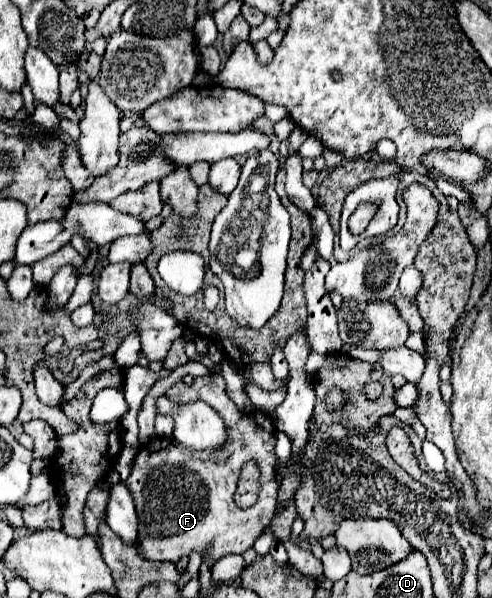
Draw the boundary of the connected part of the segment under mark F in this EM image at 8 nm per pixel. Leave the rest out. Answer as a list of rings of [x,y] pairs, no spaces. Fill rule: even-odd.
[[[213,372],[211,376],[205,378],[195,378],[193,384],[185,384],[181,380],[177,380],[167,392],[165,396],[171,398],[173,402],[178,404],[186,404],[193,400],[203,400],[209,406],[215,408],[215,412],[223,418],[225,422],[225,432],[227,432],[227,440],[225,444],[215,452],[215,450],[207,450],[207,452],[195,452],[189,448],[183,448],[181,444],[177,444],[173,438],[153,438],[151,442],[147,442],[133,464],[133,472],[127,478],[127,488],[133,496],[133,500],[137,500],[137,518],[141,518],[139,524],[139,550],[145,558],[149,560],[157,560],[157,562],[179,562],[181,556],[189,556],[191,552],[197,552],[203,560],[209,562],[209,568],[221,560],[227,554],[241,554],[247,548],[251,548],[255,544],[255,540],[265,532],[265,528],[269,526],[273,512],[275,512],[275,498],[277,498],[277,490],[279,484],[275,480],[275,466],[277,466],[277,456],[275,456],[275,426],[273,426],[273,418],[267,412],[261,410],[253,410],[253,414],[249,412],[241,412],[225,394],[225,380],[221,378],[219,372]],[[249,460],[255,460],[259,464],[261,476],[259,476],[259,500],[255,506],[241,510],[235,502],[233,502],[233,492],[237,488],[237,480],[241,474],[241,466]]]

